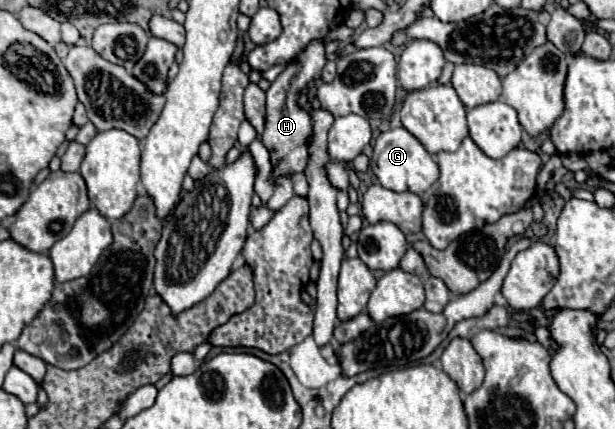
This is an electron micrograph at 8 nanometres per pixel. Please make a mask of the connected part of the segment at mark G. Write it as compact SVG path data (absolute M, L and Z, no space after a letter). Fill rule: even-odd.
M390 128L382 132L374 144L374 154L370 160L370 168L376 174L378 182L390 190L398 192L426 192L438 180L438 164L434 156L412 136L406 128Z

